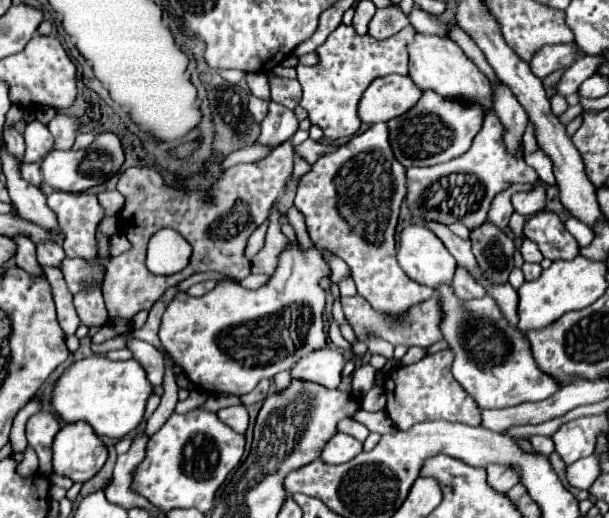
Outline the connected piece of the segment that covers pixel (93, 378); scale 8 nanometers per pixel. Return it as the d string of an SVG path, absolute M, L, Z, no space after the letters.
M91 356L75 360L63 370L51 392L51 408L65 424L87 422L97 436L123 438L139 426L151 392L153 386L149 384L145 370L137 366L135 360L113 362L105 356Z

